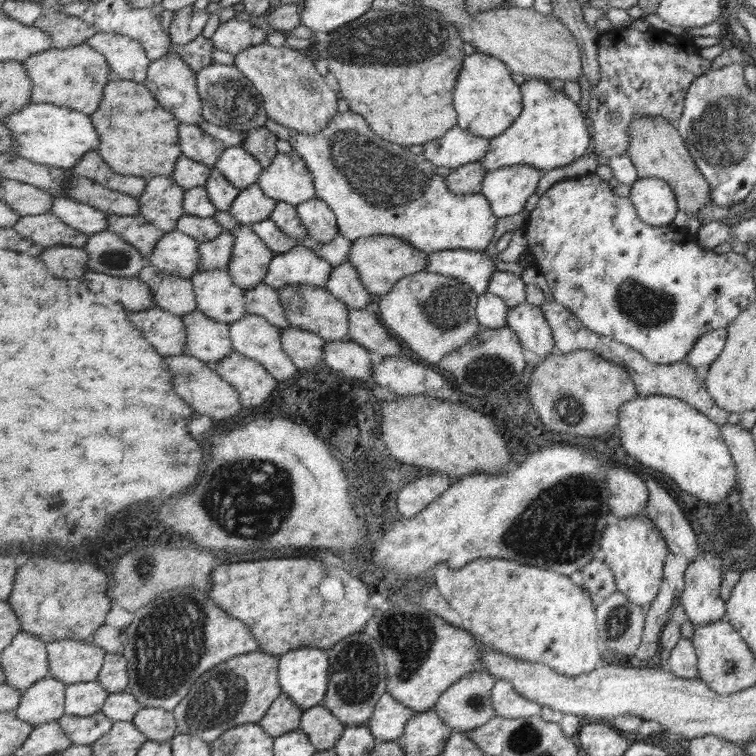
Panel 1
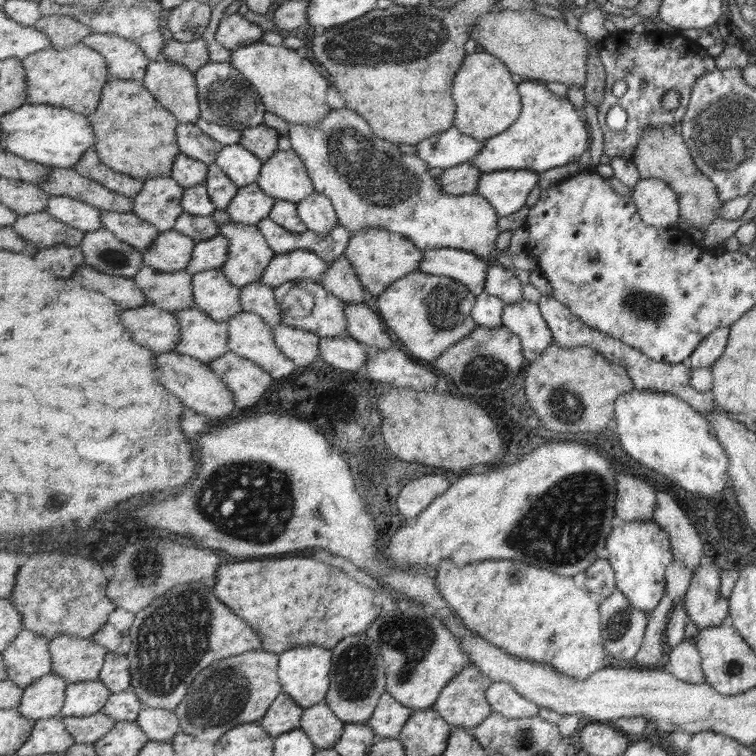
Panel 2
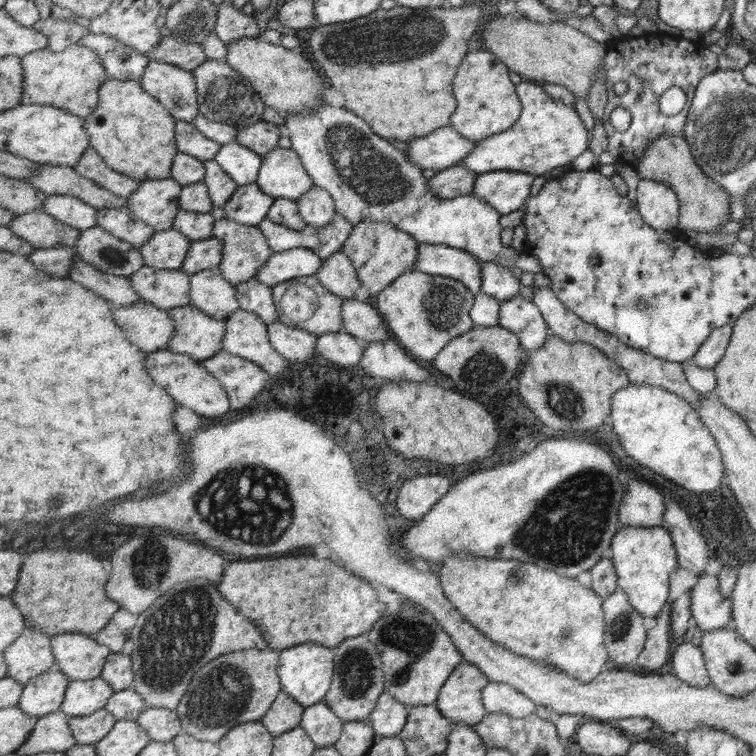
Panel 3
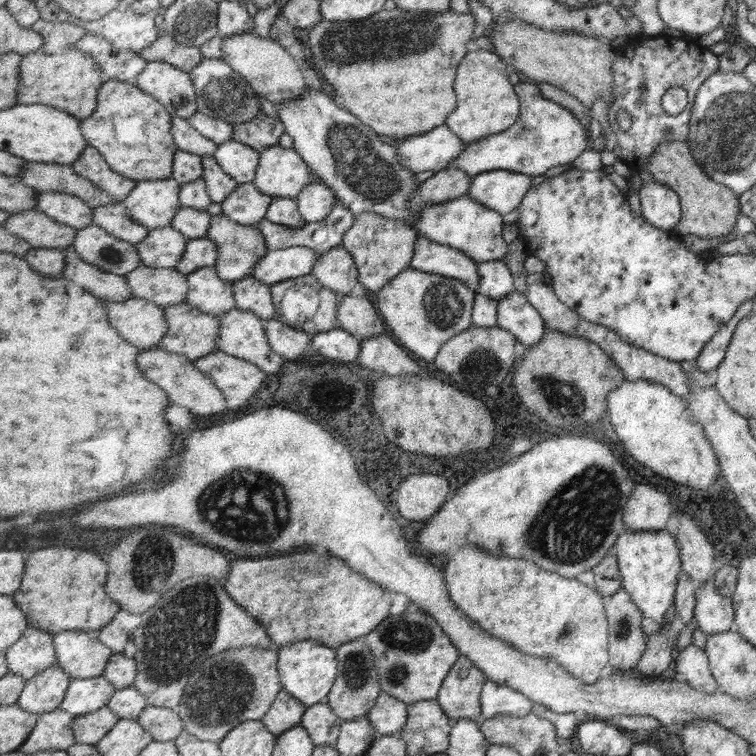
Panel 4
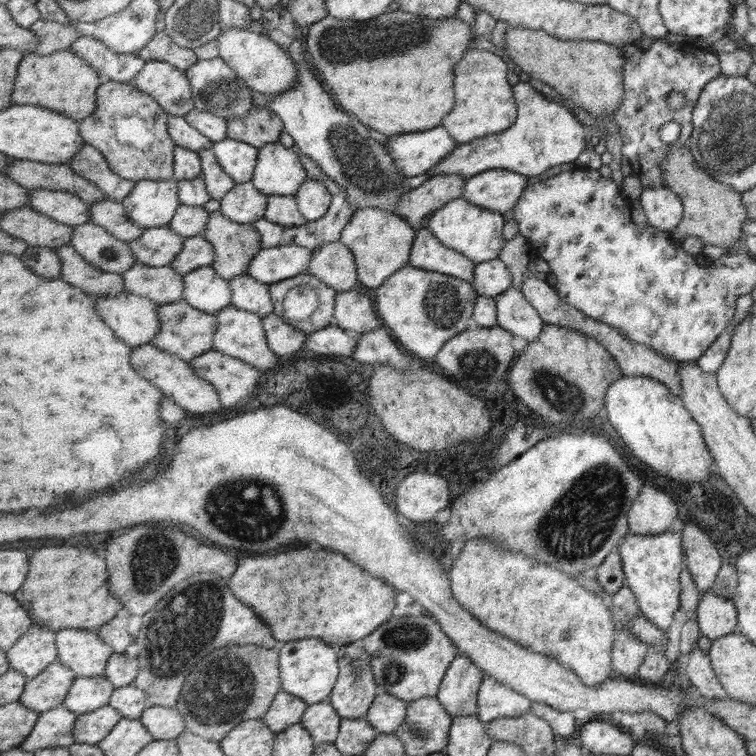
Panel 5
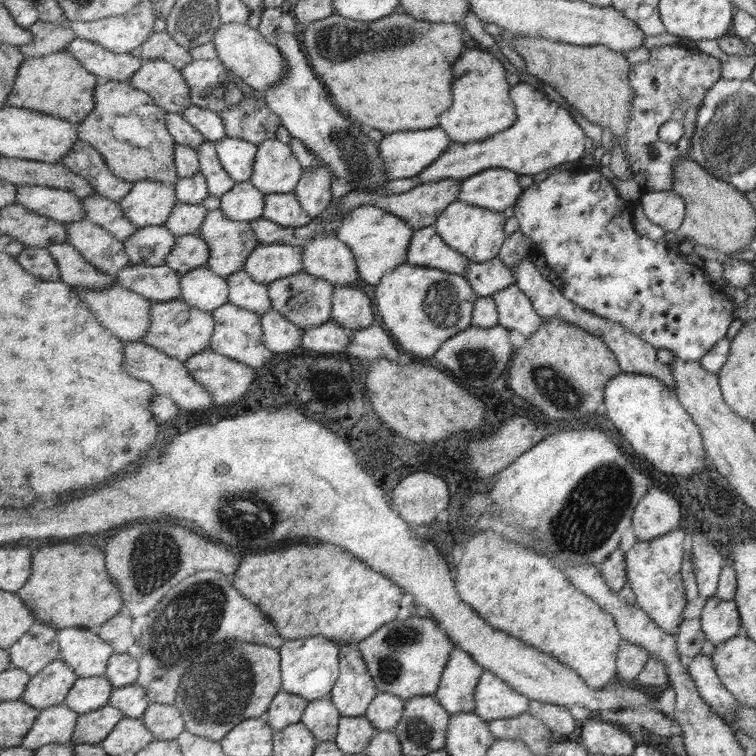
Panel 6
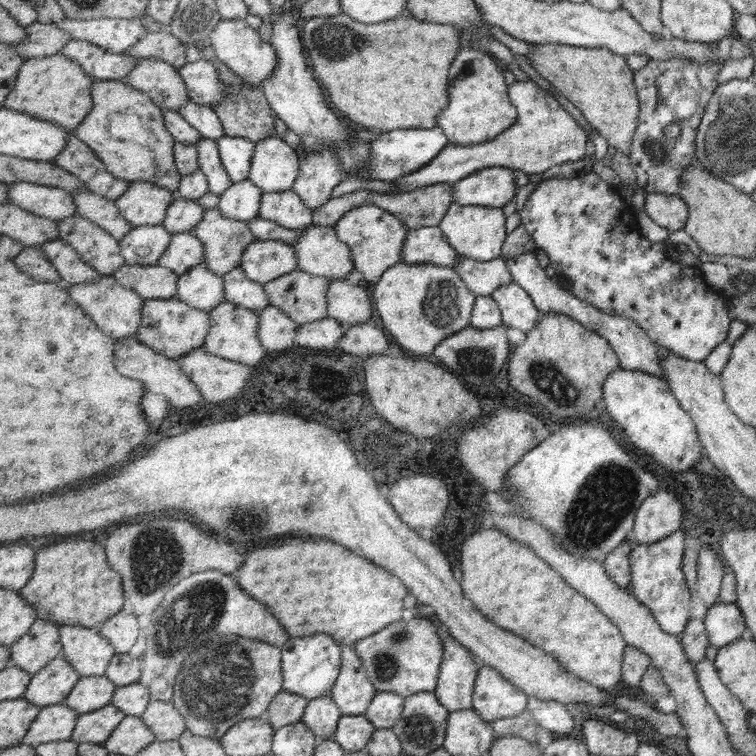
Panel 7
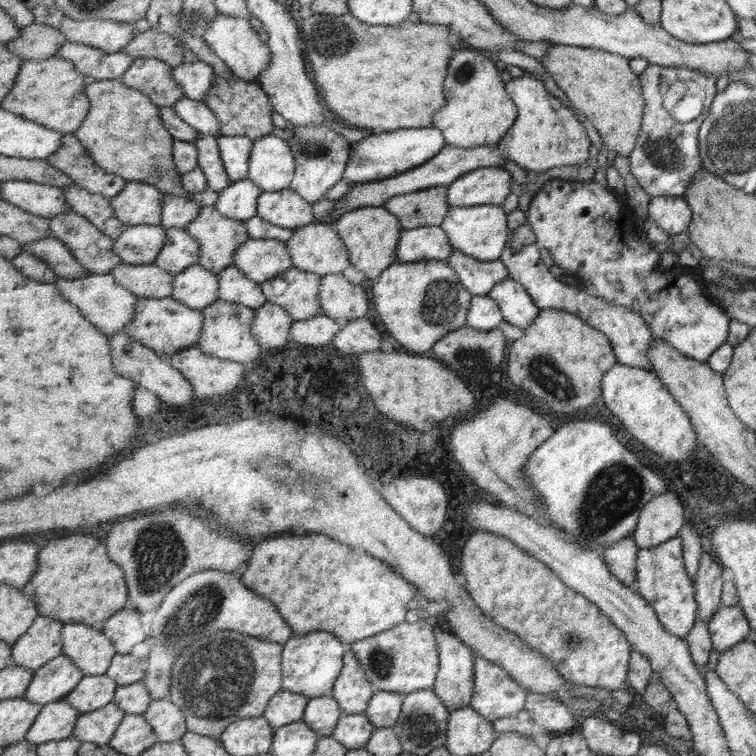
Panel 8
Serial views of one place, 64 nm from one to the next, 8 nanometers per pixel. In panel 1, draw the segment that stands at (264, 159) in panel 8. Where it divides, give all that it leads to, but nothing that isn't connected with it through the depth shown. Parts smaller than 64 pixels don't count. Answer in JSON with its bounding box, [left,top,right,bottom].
[258,150,316,206]

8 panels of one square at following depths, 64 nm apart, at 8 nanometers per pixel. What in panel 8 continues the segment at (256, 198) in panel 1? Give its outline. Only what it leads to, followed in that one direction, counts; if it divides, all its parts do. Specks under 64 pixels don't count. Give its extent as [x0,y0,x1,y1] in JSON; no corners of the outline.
[215,178,264,222]

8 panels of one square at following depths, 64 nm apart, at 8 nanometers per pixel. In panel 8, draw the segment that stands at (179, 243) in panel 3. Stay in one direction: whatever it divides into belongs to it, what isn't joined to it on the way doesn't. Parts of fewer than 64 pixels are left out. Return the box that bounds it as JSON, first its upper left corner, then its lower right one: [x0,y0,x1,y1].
[114,225,168,265]

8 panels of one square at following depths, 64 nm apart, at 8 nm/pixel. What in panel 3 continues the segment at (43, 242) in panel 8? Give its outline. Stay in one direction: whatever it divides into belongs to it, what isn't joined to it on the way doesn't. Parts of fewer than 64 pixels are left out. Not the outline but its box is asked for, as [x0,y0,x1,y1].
[69,258,141,306]

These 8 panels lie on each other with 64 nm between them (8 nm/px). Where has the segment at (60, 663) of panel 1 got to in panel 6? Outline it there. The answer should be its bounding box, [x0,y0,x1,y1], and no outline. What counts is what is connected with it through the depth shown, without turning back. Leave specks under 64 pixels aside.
[59,627,113,677]

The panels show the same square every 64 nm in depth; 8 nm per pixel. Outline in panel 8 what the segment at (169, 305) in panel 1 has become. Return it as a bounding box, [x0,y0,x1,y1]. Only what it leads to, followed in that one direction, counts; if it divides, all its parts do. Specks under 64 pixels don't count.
[110,263,174,298]

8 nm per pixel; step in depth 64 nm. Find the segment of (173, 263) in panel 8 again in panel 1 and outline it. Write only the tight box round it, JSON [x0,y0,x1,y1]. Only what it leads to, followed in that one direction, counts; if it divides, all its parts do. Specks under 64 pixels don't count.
[200,231,235,271]

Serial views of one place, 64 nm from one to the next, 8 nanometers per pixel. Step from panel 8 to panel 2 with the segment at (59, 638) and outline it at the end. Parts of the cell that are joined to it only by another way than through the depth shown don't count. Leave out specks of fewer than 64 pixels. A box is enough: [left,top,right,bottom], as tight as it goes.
[2,628,54,688]

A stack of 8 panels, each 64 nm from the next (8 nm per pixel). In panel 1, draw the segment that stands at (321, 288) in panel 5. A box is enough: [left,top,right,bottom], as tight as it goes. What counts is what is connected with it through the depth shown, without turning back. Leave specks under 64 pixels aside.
[279,284,350,342]

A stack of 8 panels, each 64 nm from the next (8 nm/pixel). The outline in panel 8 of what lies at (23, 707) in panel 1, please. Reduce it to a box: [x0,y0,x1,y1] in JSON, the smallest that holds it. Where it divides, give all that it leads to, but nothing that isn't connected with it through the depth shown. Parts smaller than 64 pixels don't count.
[23,654,86,704]

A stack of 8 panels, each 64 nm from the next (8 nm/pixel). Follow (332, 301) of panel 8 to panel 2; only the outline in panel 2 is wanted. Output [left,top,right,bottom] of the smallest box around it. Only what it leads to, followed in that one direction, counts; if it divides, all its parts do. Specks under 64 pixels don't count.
[345,304,393,350]

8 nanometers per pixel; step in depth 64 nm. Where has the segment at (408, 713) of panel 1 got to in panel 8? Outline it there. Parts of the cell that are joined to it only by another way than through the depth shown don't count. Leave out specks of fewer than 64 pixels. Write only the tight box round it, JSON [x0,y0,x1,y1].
[364,690,404,728]

